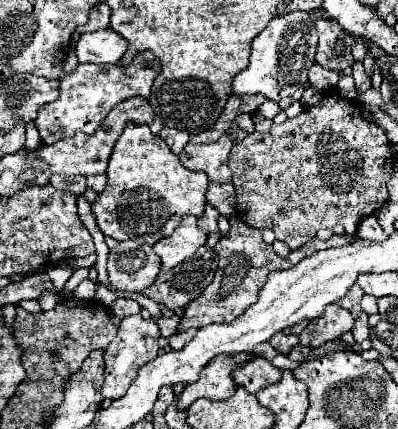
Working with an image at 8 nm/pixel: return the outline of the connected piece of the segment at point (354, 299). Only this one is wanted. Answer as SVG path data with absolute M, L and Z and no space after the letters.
M353 285L353 287L349 289L349 293L347 293L343 299L339 299L337 303L339 303L343 309L351 309L353 305L357 305L357 303L361 301L361 297L363 297L361 287L359 287L359 285Z

